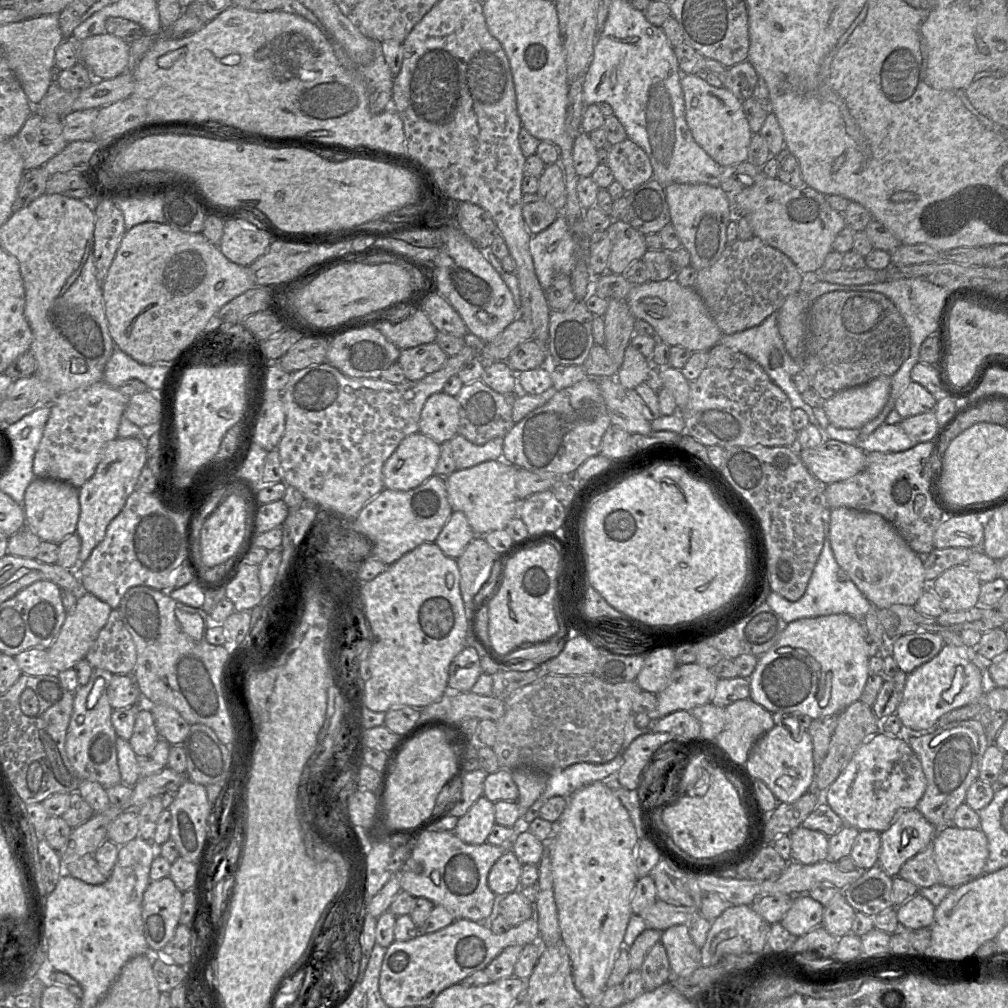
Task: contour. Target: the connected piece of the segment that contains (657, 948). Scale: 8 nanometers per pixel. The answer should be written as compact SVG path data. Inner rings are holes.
M660 941L648 951L640 972L645 991L652 991L671 979L666 949Z

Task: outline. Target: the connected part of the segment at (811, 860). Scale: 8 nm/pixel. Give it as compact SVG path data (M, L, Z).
M799 826L789 835L794 862L809 865L828 859L829 837L823 832Z

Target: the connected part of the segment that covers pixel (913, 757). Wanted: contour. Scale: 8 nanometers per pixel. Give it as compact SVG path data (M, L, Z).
M879 731L855 751L837 779L822 794L822 800L842 818L845 825L859 831L874 830L882 833L901 811L917 806L926 785L921 762L906 736L890 736Z

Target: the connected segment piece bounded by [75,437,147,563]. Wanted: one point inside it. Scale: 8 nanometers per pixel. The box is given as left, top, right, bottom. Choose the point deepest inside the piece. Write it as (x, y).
(103, 496)

